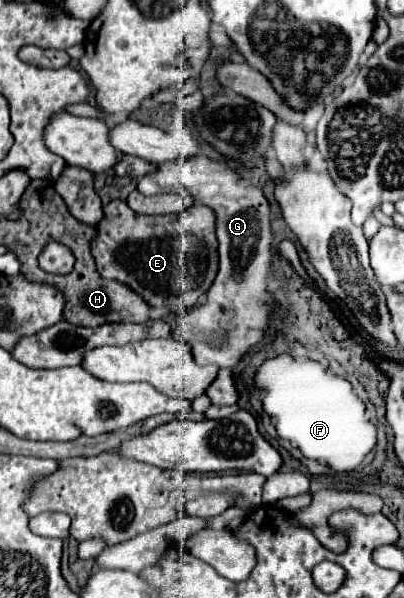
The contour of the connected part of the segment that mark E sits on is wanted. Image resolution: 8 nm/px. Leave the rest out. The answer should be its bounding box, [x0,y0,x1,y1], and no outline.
[91,201,217,309]

